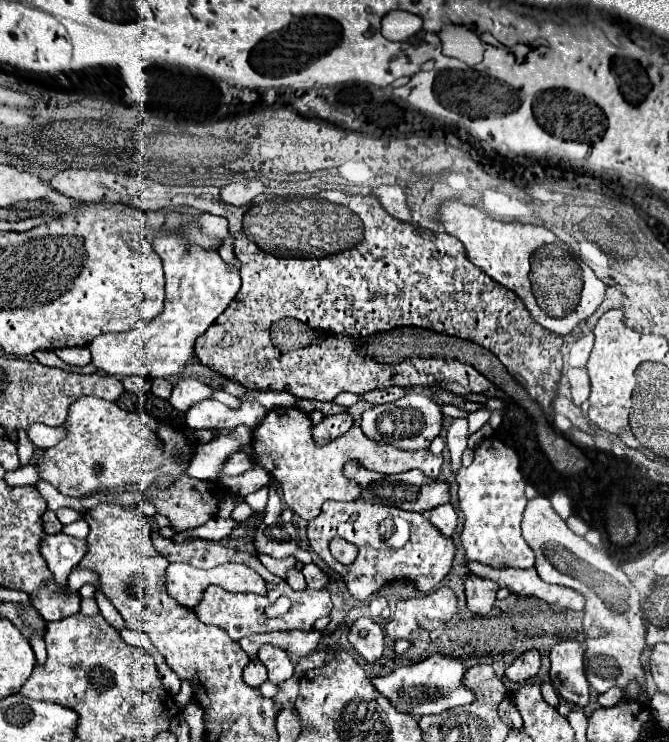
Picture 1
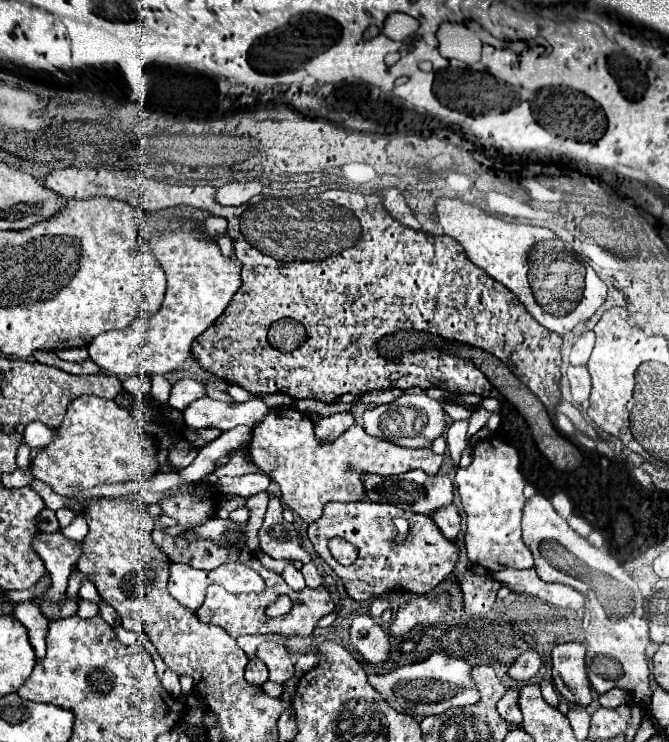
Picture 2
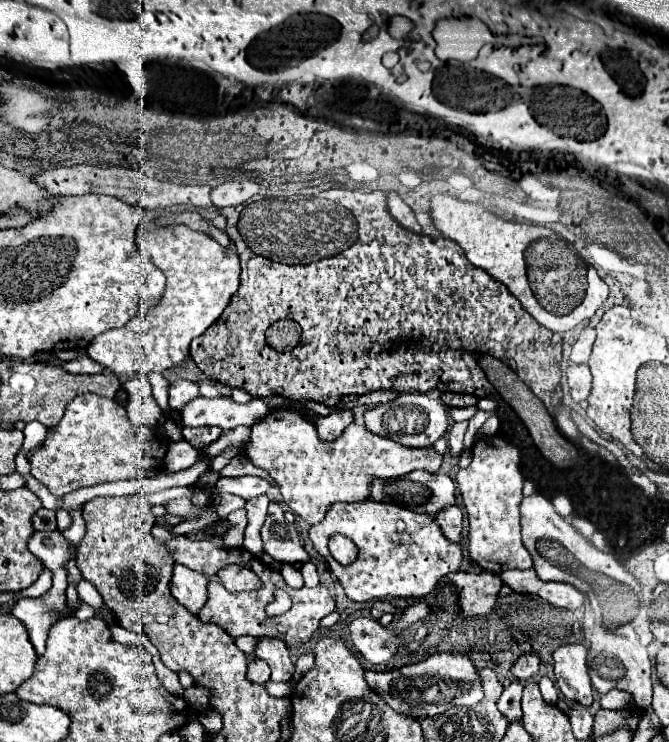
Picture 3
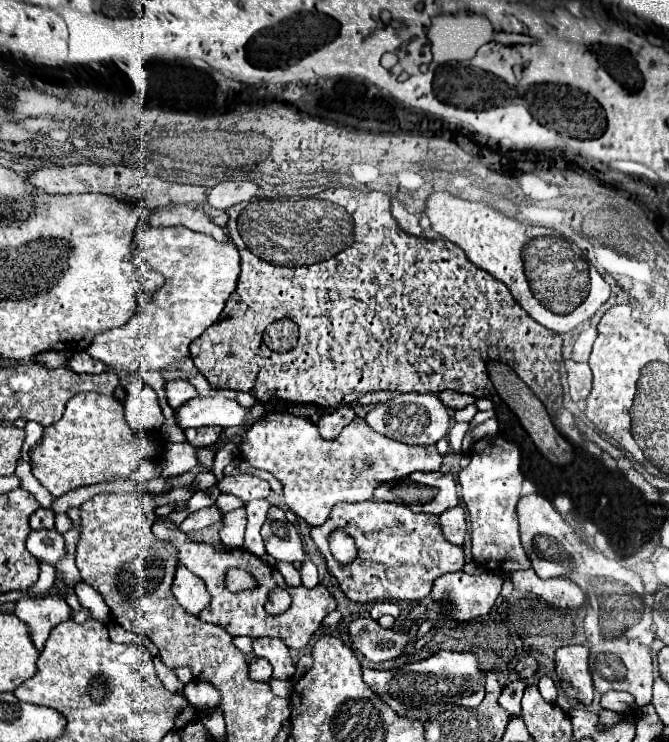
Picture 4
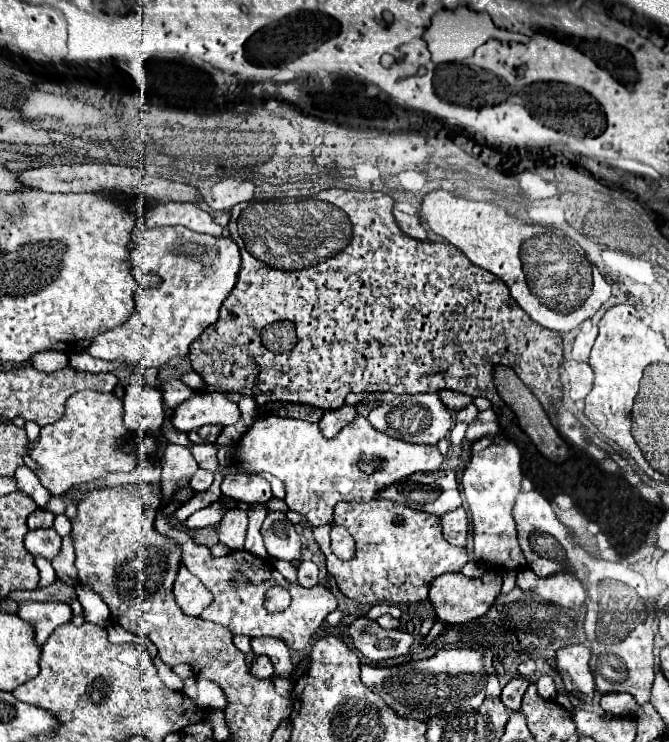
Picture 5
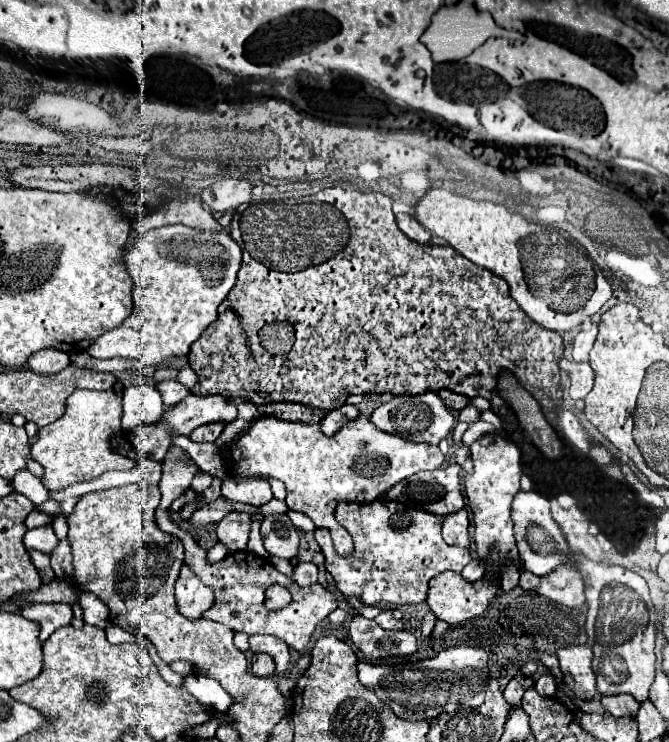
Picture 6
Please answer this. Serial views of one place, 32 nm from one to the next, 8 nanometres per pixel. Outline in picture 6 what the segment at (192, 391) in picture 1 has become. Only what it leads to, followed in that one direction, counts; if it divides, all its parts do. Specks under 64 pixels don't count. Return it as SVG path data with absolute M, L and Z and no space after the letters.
M164 380L164 382L158 382L156 384L156 390L160 392L162 400L166 406L174 406L176 402L180 402L184 396L190 394L190 390L186 386L182 386L180 382L176 380Z

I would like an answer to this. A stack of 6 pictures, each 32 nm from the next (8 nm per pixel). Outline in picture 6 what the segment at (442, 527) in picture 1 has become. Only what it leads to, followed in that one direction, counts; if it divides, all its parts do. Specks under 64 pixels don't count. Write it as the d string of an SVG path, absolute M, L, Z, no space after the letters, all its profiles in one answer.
M466 510L462 512L454 512L450 516L444 518L444 540L446 544L454 544L454 546L462 546L462 548L468 548L470 546L470 536L468 536L468 514Z

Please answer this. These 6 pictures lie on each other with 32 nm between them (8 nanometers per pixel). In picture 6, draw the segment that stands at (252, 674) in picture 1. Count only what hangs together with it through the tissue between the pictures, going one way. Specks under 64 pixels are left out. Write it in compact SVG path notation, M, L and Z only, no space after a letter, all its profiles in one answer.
M254 654L252 656L252 672L260 678L270 676L274 672L274 660L268 654Z

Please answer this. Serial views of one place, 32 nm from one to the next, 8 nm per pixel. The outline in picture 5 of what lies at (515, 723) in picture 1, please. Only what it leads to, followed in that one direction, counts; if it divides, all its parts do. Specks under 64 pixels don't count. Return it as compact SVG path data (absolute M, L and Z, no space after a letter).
M514 678L504 686L502 702L506 704L508 710L512 710L512 712L520 710L520 702L522 702L522 696L524 696L528 686L530 686L530 682L526 678Z

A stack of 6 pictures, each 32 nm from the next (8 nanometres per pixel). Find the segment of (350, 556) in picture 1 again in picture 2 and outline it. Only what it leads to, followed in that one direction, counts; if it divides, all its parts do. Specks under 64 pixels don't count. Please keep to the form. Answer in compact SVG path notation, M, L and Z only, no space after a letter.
M332 538L330 540L330 552L340 564L352 564L358 556L358 548L344 538Z

